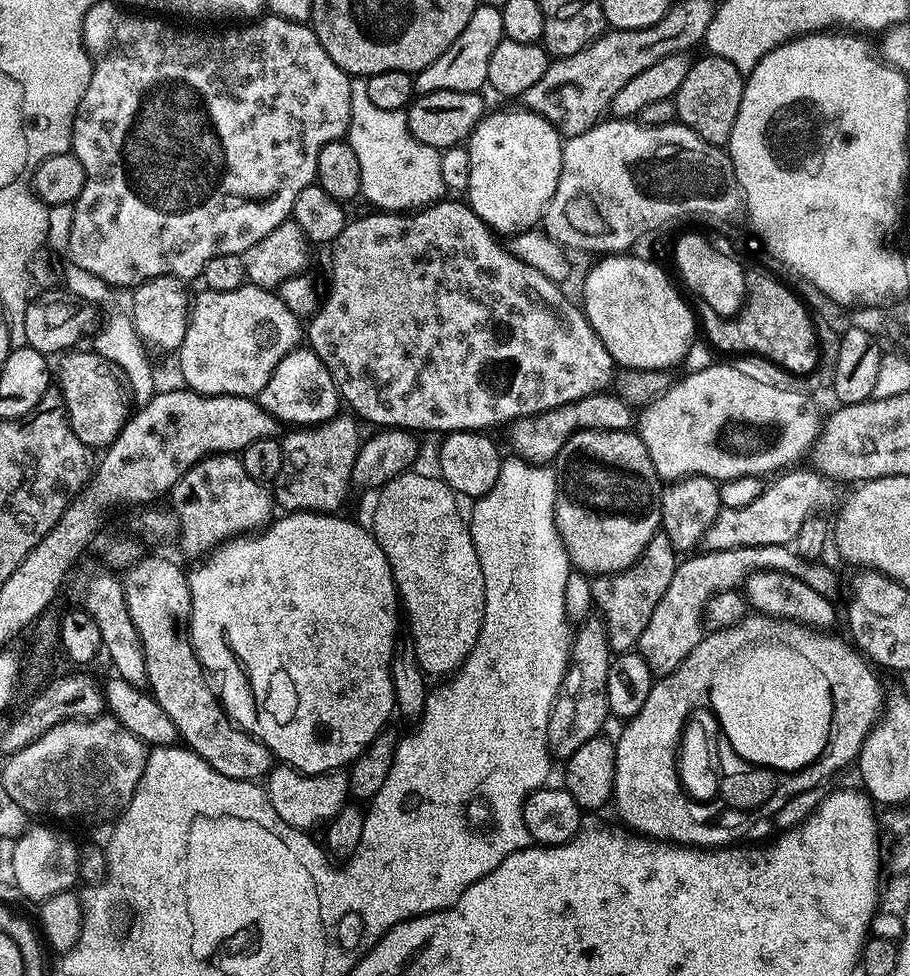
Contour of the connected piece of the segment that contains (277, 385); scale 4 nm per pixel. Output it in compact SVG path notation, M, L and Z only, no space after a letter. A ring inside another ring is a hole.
M297 346L278 362L270 374L270 382L260 391L258 403L284 426L315 426L331 420L341 407L342 397L328 367L308 346ZM292 424L292 425L288 425Z

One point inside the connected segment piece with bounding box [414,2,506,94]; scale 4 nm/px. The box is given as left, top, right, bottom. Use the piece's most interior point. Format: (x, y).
(464, 67)

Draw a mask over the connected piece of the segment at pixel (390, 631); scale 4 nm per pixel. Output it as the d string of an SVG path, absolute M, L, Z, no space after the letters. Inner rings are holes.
M289 512L281 517L281 520L273 519L263 530L224 541L207 553L193 572L187 573L192 603L188 615L188 638L192 641L198 662L218 689L218 699L228 719L237 728L244 729L249 736L255 736L260 743L265 744L281 765L305 772L308 776L321 776L324 772L344 770L352 765L372 745L376 735L389 727L388 719L394 716L396 699L390 662L398 635L398 593L390 562L380 543L365 525L363 528L352 520L343 520L343 515L322 512ZM236 660L244 667L244 672L236 668Z

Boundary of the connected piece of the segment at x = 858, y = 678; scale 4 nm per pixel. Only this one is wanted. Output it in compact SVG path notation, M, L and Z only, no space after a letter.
M817 634L814 639L808 640L814 650L803 652L806 654L806 662L810 662L814 670L818 670L820 675L826 678L832 692L836 692L836 732L832 732L832 737L828 739L828 744L820 755L824 764L815 760L805 768L791 773L796 777L796 788L805 788L806 791L811 790L808 784L812 784L812 780L818 780L822 785L825 783L820 778L824 778L824 772L835 777L843 764L848 764L851 760L853 763L859 757L860 747L876 727L886 704L886 695L884 696L883 690L880 689L879 678L871 672L873 669L869 661L864 659L859 651L850 646L847 648L841 642L841 639L835 637L828 642L828 634Z

